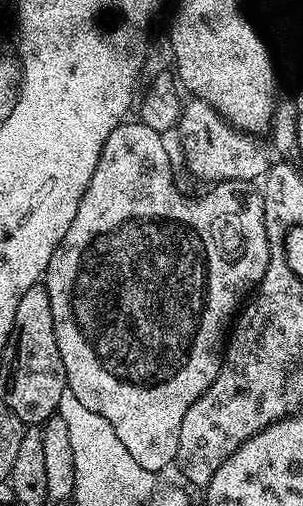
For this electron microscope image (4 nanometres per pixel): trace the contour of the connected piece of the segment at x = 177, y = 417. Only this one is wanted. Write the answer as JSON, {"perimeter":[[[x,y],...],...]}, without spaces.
{"perimeter":[[[138,120],[130,121],[120,123],[109,135],[109,139],[105,139],[99,162],[93,171],[93,179],[77,207],[77,215],[69,231],[65,231],[65,239],[61,239],[56,247],[51,262],[47,264],[45,284],[49,291],[49,303],[53,307],[53,331],[57,335],[61,359],[65,363],[68,390],[77,395],[77,399],[81,399],[81,403],[85,403],[89,411],[101,415],[111,424],[117,439],[125,443],[125,451],[129,451],[129,455],[133,455],[133,459],[137,459],[137,463],[141,463],[145,471],[158,474],[159,469],[165,468],[170,461],[172,464],[179,456],[177,443],[185,411],[189,411],[189,407],[210,387],[213,379],[217,379],[221,358],[225,352],[225,334],[241,302],[265,275],[267,264],[271,262],[271,244],[263,222],[263,194],[252,182],[221,181],[212,184],[208,188],[211,190],[196,201],[179,197],[175,177],[171,174],[171,157],[167,154],[166,143],[163,142],[164,134]]]}

